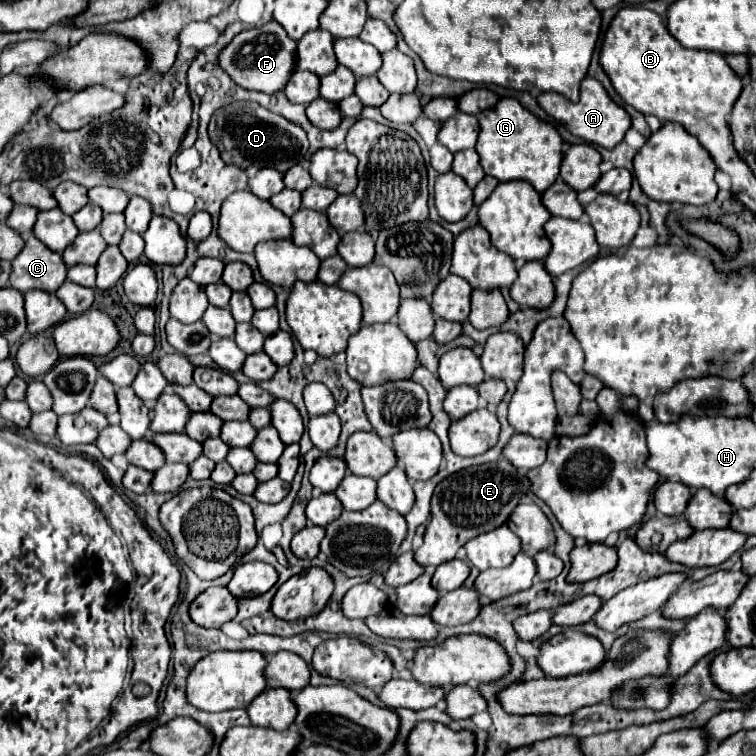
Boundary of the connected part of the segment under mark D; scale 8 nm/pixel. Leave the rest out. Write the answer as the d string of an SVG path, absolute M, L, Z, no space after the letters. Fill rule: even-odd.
M236 101L226 107L220 107L210 119L208 135L212 143L218 147L222 161L242 169L258 165L286 173L288 167L298 165L308 151L308 137L302 131L302 127L260 107L254 101Z

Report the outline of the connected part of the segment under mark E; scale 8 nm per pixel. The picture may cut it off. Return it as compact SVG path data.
M504 457L446 477L432 495L432 521L426 527L424 543L414 551L416 563L422 567L438 567L454 559L458 549L470 539L504 525L526 491L530 491L526 471L512 467Z

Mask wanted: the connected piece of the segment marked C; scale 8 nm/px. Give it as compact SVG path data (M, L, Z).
M34 235L26 239L24 249L12 261L10 285L22 293L42 289L54 293L66 281L66 263L60 253L44 247Z

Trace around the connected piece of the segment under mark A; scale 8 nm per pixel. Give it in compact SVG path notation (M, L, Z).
M584 77L582 79L580 101L578 103L572 103L572 101L564 99L562 95L556 95L556 93L540 93L538 95L538 105L548 115L552 115L556 121L562 121L572 135L584 139L586 143L602 145L606 149L616 147L616 143L620 143L624 139L626 131L630 129L630 117L628 117L628 113L620 105L616 105L608 97L608 93L604 91L604 87L596 79L592 79L592 77Z

